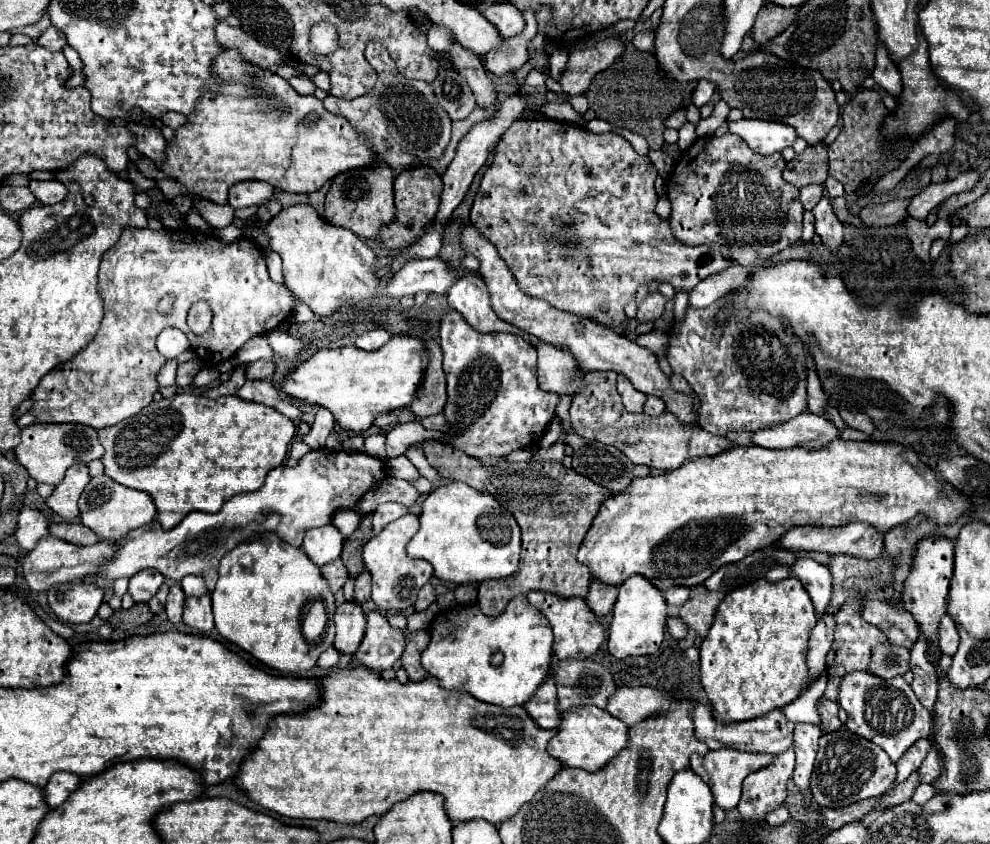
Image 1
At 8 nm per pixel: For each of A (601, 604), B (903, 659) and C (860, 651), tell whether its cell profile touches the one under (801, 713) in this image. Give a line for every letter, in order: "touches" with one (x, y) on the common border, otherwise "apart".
A: apart
B: apart
C: touches (826, 683)

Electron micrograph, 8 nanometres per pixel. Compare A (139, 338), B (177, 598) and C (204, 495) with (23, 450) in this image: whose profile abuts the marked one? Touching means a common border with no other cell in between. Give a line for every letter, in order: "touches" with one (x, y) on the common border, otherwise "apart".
A: touches (68, 422)
B: apart
C: touches (101, 444)

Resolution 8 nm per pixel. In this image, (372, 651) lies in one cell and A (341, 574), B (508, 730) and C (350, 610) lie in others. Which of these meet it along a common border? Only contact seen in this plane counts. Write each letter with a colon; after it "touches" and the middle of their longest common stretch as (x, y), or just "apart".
A: apart
B: touches (370, 669)
C: touches (363, 635)

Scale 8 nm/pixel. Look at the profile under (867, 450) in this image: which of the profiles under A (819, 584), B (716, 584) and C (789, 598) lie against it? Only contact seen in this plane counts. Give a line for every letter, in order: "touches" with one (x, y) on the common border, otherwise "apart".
A: apart
B: touches (736, 562)
C: apart

